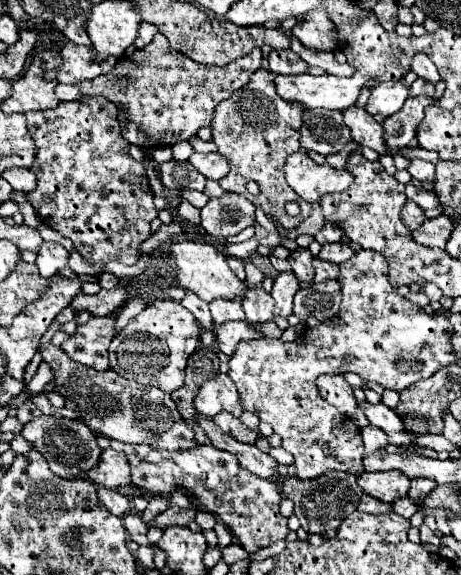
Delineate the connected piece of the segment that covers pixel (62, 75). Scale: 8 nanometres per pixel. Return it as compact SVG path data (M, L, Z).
M68 42L61 49L63 59L62 66L55 72L47 72L44 75L46 80L56 79L59 83L76 84L82 80L92 80L100 74L106 74L111 71L118 58L110 56L103 62L96 62L96 54L92 48L78 46L74 42Z

